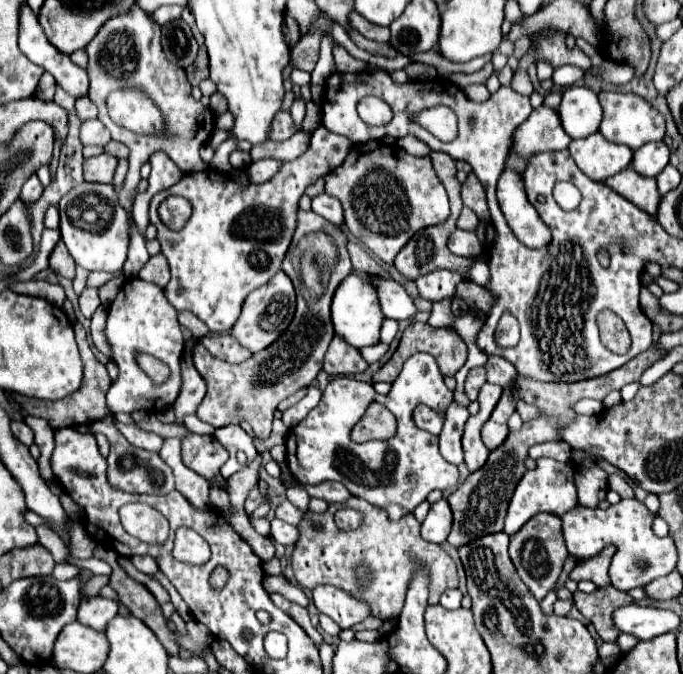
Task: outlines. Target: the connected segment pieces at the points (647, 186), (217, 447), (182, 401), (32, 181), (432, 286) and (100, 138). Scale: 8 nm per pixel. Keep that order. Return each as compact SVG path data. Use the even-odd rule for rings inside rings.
M627 167L621 173L605 179L605 183L613 191L623 195L627 201L631 201L635 207L639 207L641 211L649 215L657 213L659 193L657 193L657 185L653 177L643 177L633 167Z
M189 433L181 439L181 457L189 469L213 481L219 475L219 467L225 463L227 451L213 435Z
M187 343L187 347L183 351L181 371L183 371L183 389L181 389L181 395L177 397L177 403L173 405L175 423L179 423L179 425L183 425L183 417L185 415L191 415L191 413L197 411L197 407L201 405L201 401L205 397L205 391L207 391L205 379L201 379L201 375L193 367L191 343Z
M33 173L33 175L25 181L23 191L21 191L21 197L25 199L25 203L35 203L35 201L41 197L41 193L43 193L43 185L41 185L37 173Z
M435 269L427 275L419 275L415 279L419 287L419 295L429 299L429 301L439 301L445 297L451 297L455 293L457 283L463 281L463 277L457 271L449 269Z
M93 119L93 121L85 121L81 125L81 143L83 145L105 145L109 143L111 137L109 137L109 131L105 131L103 123Z

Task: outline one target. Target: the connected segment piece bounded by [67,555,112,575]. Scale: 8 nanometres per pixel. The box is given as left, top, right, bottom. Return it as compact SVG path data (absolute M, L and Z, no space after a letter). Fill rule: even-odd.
M69 555L67 562L77 565L81 569L90 570L94 575L110 575L112 573L112 568L107 562L94 557L88 560L80 560L73 559L73 557Z

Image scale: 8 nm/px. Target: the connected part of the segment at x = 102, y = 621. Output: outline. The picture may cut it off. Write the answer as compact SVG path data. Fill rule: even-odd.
M97 595L97 597L81 599L79 611L77 611L77 621L95 631L103 631L105 625L115 615L117 615L117 603L113 599L105 599L105 597Z

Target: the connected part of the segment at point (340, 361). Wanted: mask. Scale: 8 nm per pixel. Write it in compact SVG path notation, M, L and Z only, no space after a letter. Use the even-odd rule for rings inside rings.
M333 335L331 345L325 353L323 371L329 375L353 375L367 369L367 361L361 357L361 353L345 343L339 335Z

